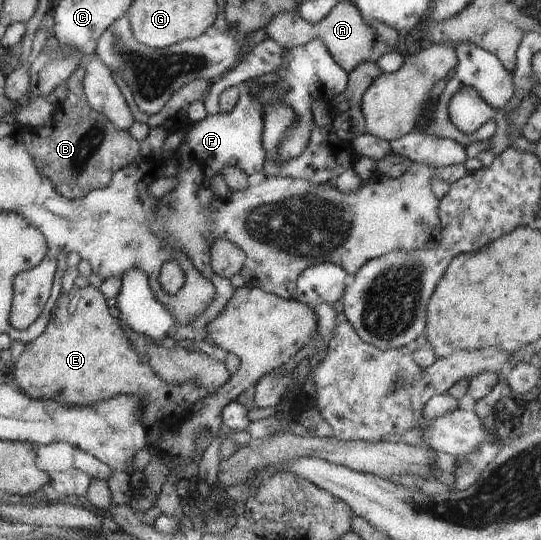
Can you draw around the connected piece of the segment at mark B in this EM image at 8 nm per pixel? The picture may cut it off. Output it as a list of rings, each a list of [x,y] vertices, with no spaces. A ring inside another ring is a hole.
[[[78,66],[76,71],[67,79],[67,98],[64,103],[55,104],[50,125],[42,127],[21,127],[24,147],[32,157],[32,161],[38,173],[50,180],[52,187],[62,197],[68,199],[82,199],[95,189],[104,189],[110,185],[112,175],[120,169],[128,167],[136,156],[139,156],[140,143],[130,135],[129,131],[118,129],[105,115],[92,109],[88,103],[83,90],[83,77],[85,71],[83,66]]]

